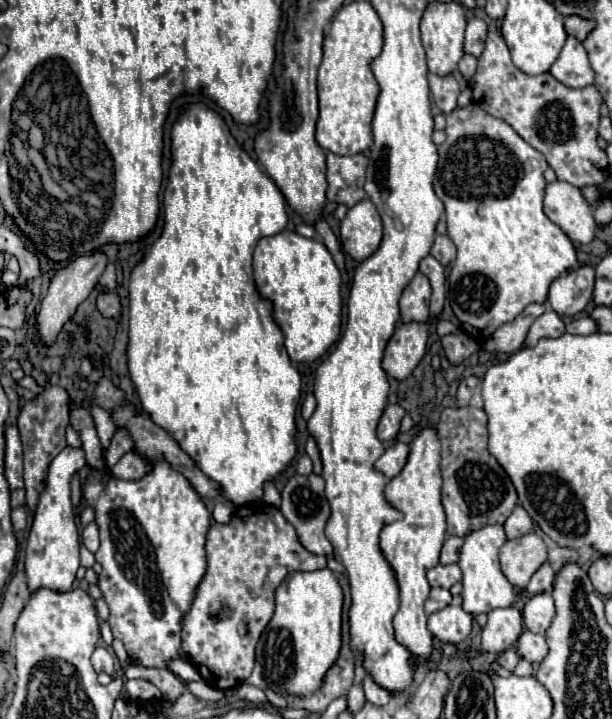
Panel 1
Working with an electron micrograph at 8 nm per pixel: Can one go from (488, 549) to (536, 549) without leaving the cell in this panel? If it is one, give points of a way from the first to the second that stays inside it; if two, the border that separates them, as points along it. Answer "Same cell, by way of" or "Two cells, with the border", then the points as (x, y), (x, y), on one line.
Two cells, with the border (507, 539), (507, 542), (500, 548), (499, 561), (504, 576), (506, 576), (510, 584), (517, 591)

